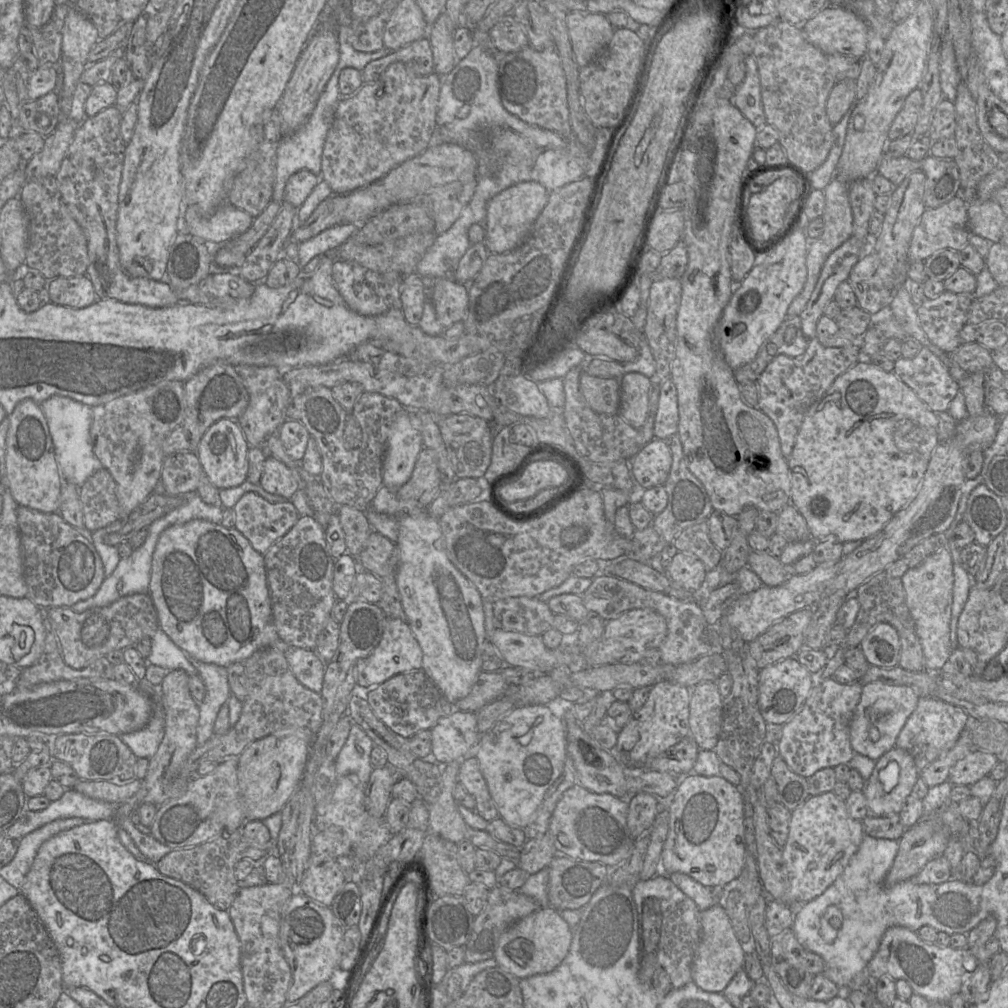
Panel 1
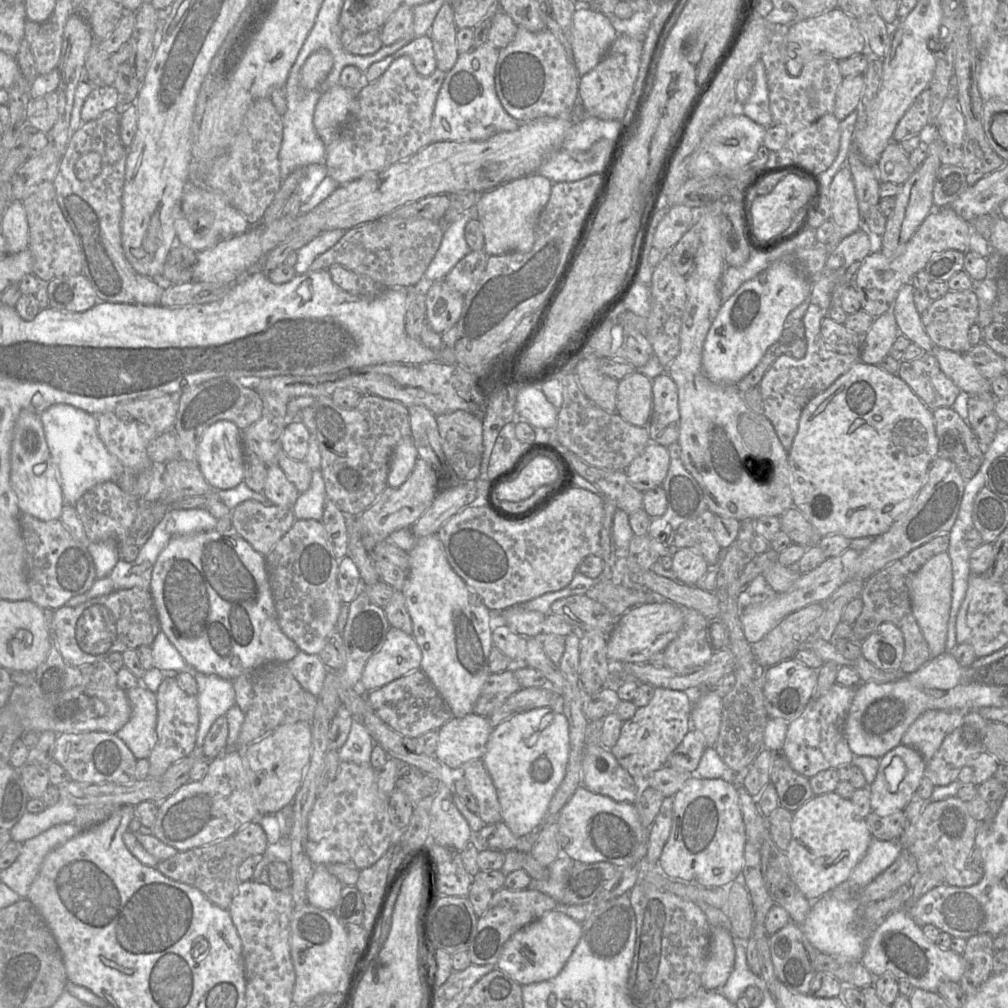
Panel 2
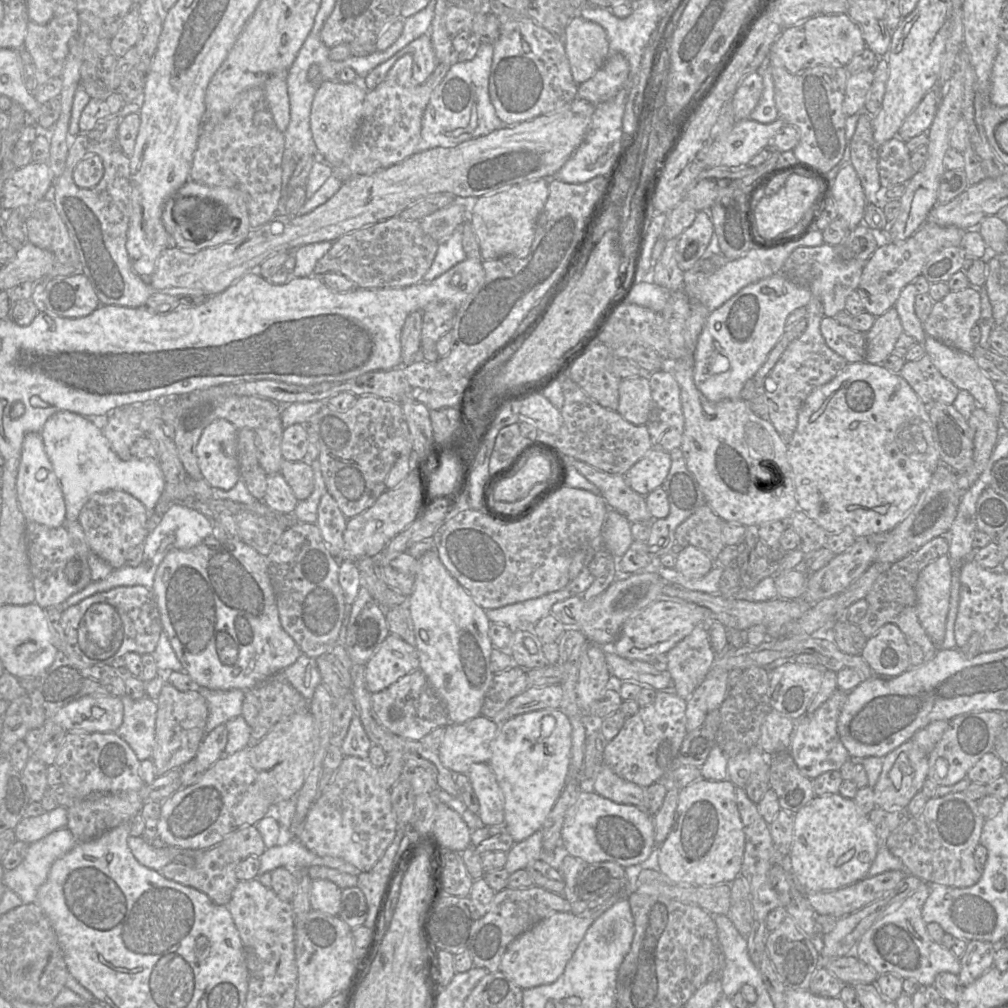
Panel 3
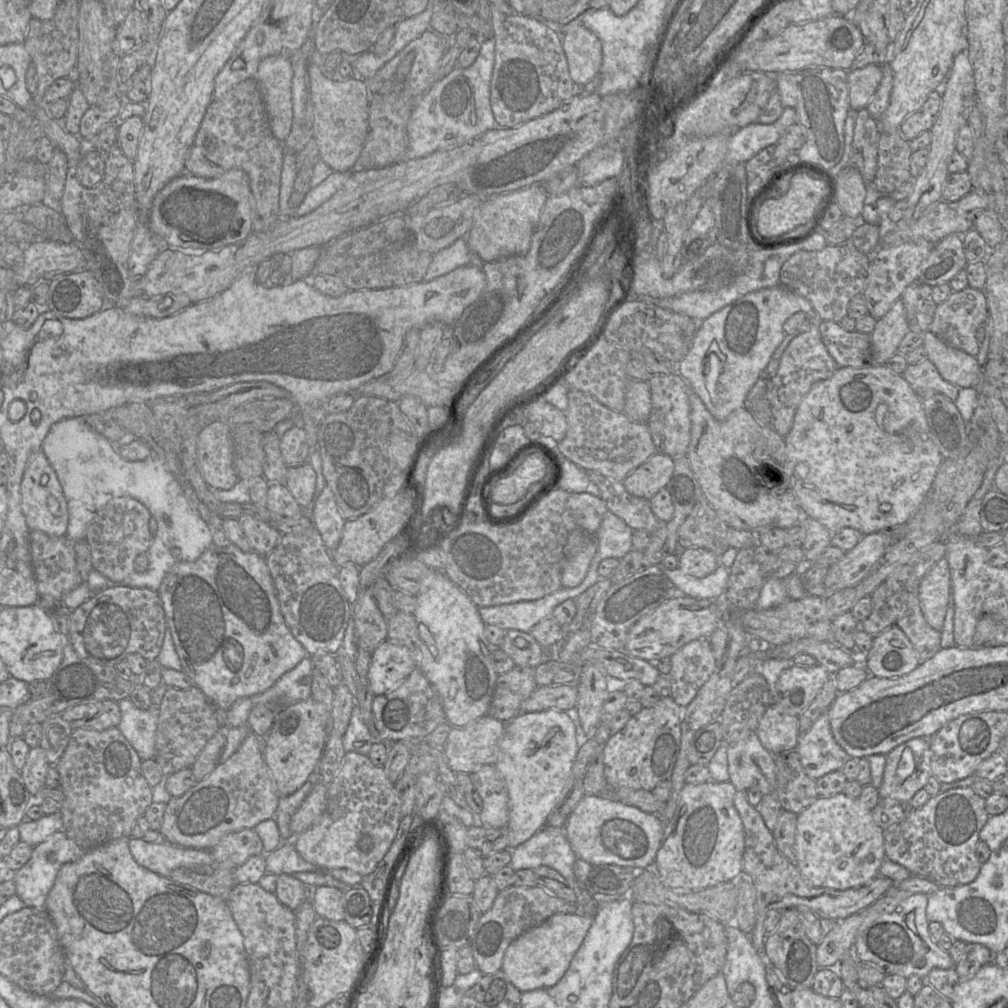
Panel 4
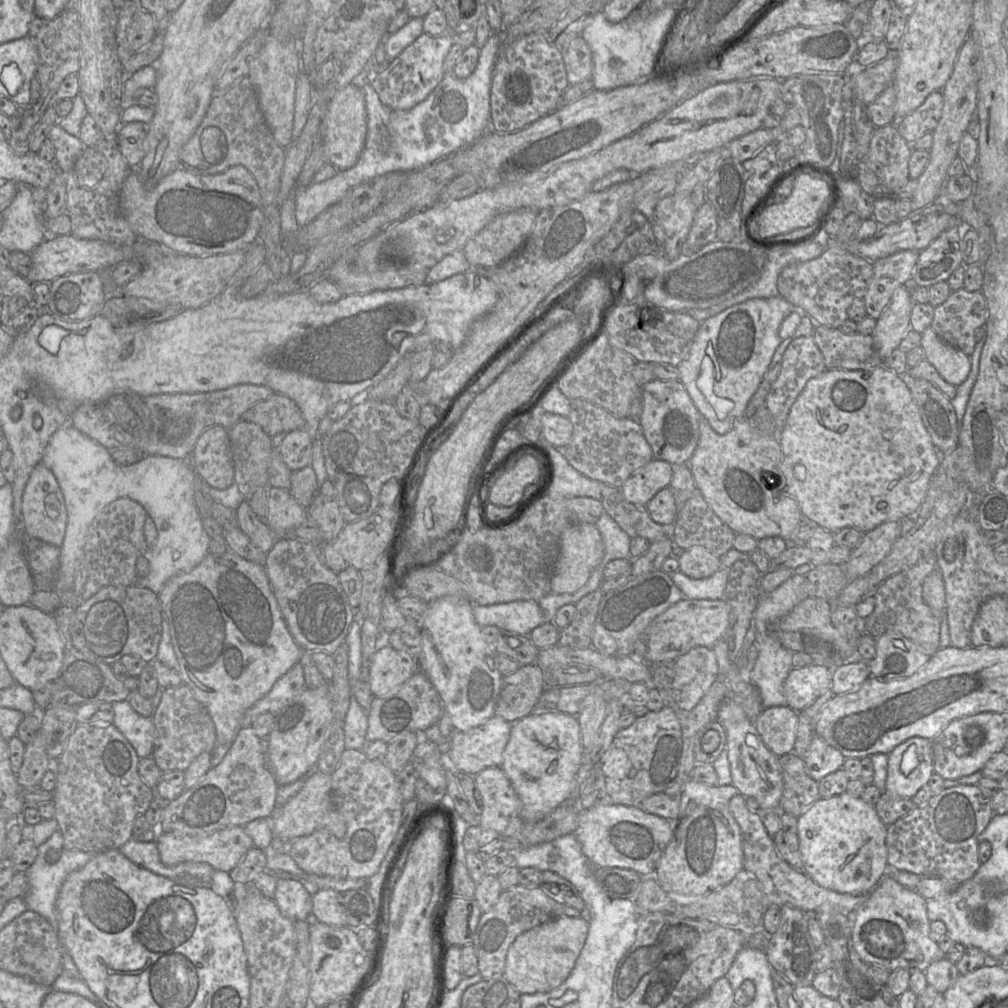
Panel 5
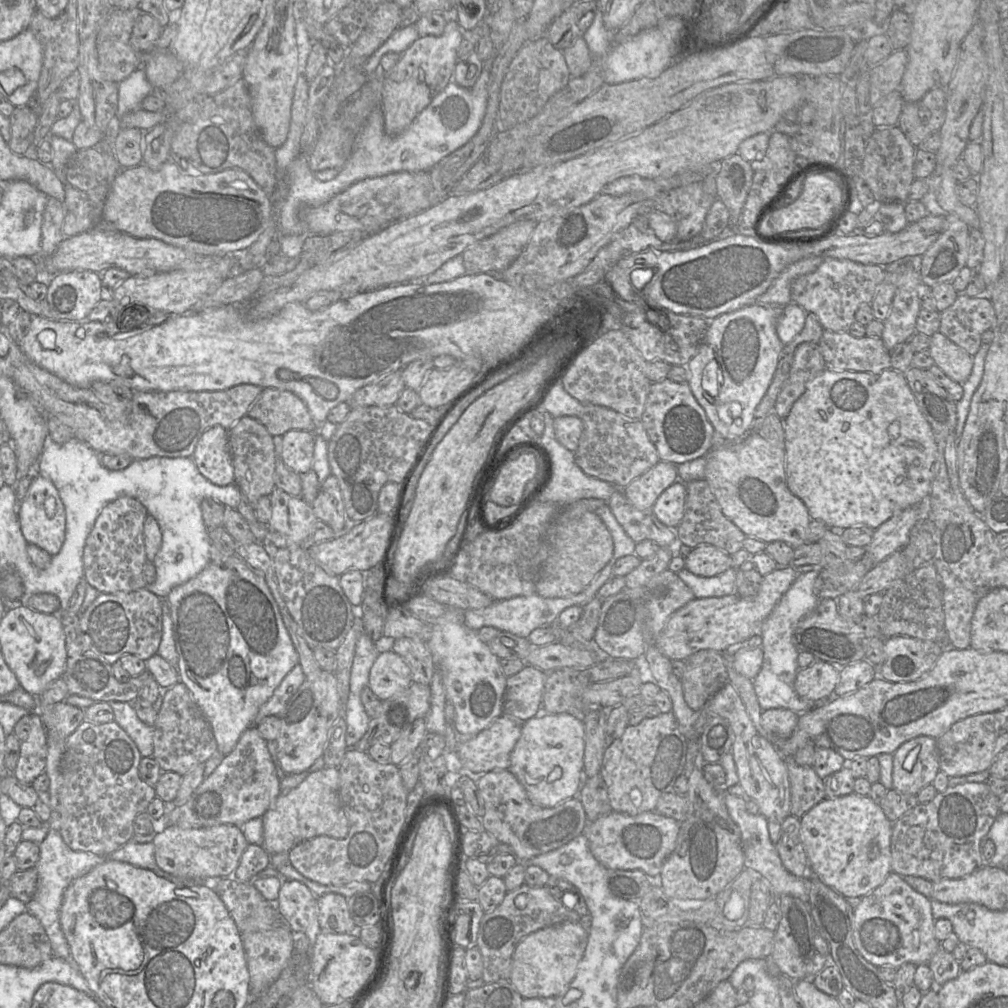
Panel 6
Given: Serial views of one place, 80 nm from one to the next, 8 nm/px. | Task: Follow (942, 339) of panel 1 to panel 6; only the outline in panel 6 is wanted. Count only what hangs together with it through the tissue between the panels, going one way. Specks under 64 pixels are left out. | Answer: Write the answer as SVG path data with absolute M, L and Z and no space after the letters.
M959 293L955 302L940 313L939 332L974 356L981 346L981 335L986 330L993 330L995 322L995 310L987 296L969 297Z

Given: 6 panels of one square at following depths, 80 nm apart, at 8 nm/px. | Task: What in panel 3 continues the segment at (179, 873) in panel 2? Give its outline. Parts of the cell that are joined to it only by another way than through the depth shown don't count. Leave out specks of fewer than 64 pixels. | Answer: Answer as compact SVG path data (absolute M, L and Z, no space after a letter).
M224 844L199 850L194 860L195 864L193 867L178 862L171 862L162 868L160 873L169 880L193 887L205 893L217 905L226 906L239 881L236 877L236 870L241 860Z

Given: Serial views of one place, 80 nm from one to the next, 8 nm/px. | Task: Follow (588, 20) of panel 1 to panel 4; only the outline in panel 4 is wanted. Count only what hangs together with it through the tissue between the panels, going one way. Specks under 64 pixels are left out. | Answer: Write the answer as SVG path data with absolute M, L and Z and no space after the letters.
M583 24L569 28L562 36L569 73L579 91L598 75L602 63L602 45L599 38Z

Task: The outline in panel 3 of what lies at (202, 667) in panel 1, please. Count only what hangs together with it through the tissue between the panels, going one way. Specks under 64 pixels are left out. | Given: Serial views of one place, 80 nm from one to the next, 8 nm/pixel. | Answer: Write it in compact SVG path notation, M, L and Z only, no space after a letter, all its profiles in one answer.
M198 686L197 691L204 697L208 707L205 735L242 714L242 703L245 697L243 690L211 690Z

